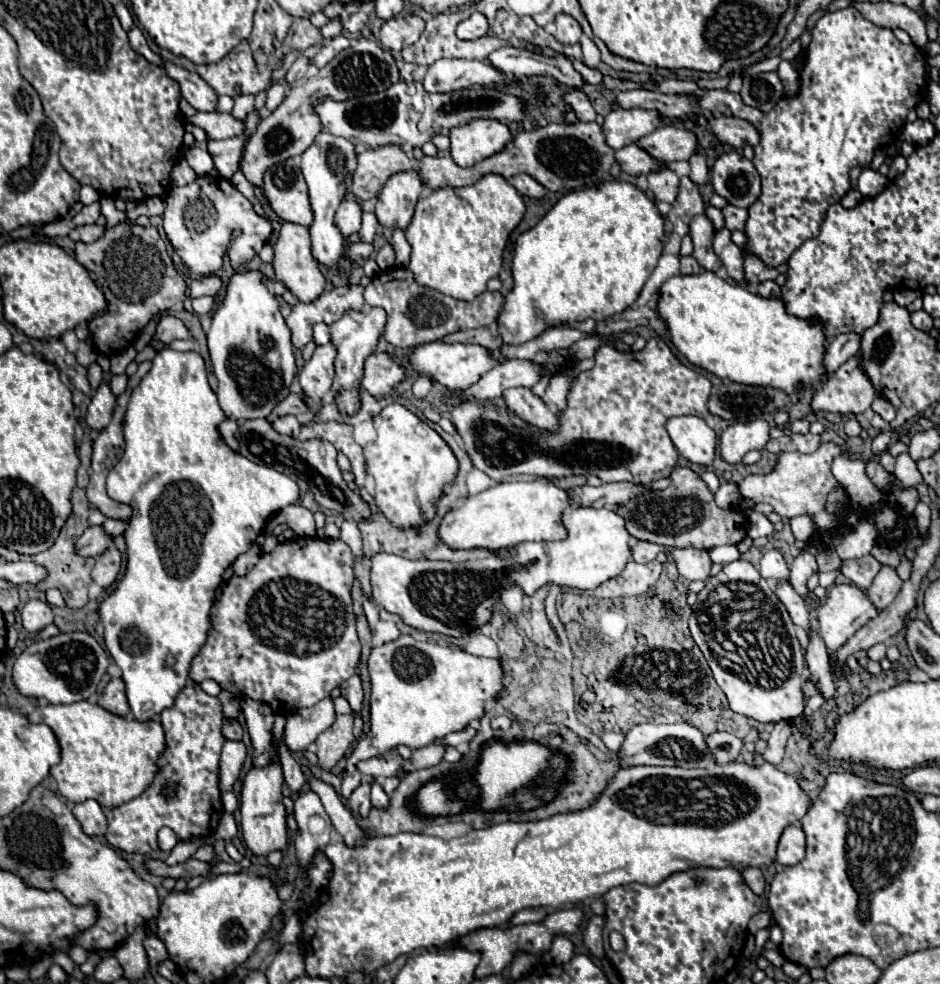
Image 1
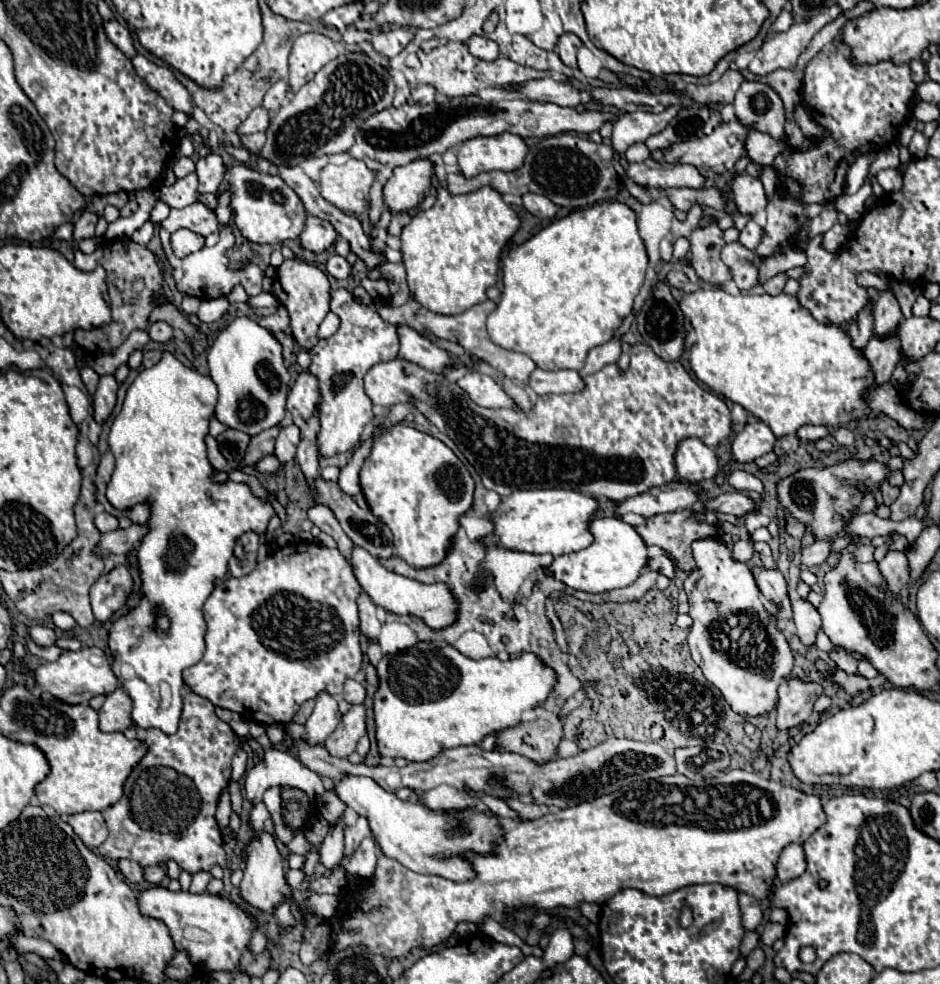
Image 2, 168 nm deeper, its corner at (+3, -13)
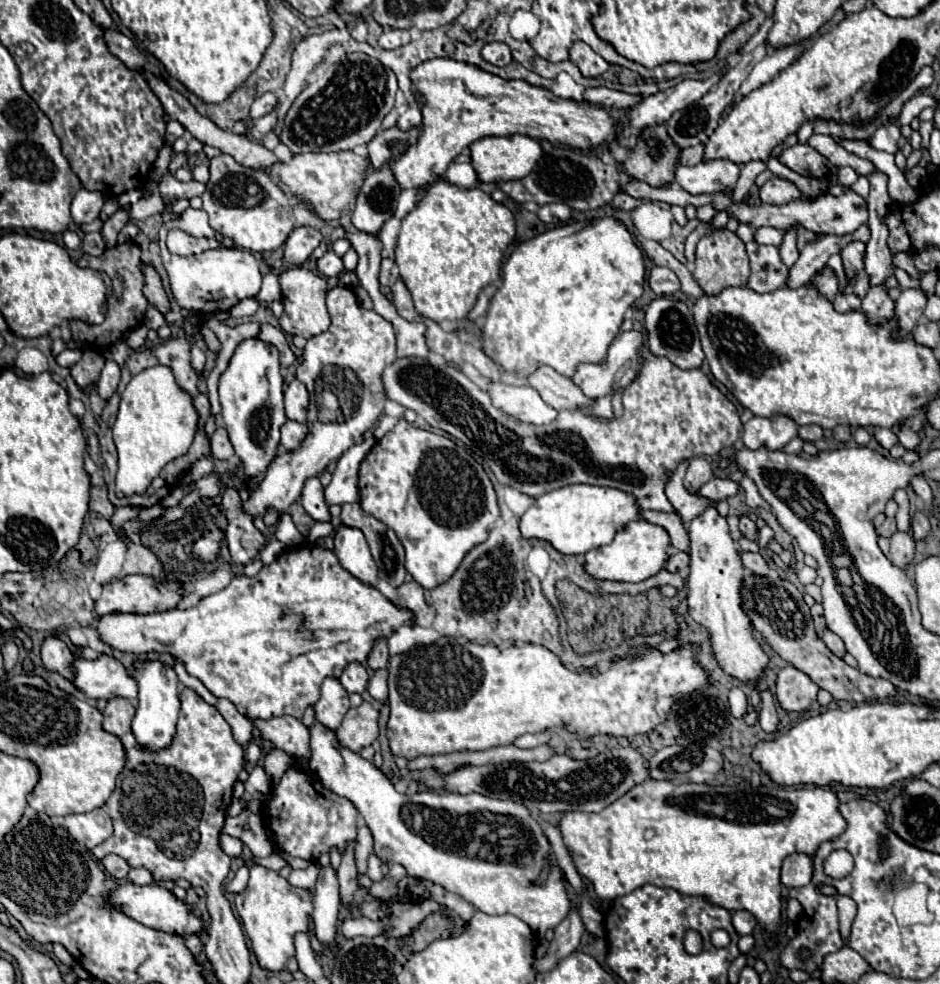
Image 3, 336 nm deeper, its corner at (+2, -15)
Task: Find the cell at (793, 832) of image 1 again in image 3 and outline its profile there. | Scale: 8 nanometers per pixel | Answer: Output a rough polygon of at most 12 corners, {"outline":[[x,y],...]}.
{"outline":[[787,855],[781,867],[785,887],[803,887],[813,875],[809,855]]}

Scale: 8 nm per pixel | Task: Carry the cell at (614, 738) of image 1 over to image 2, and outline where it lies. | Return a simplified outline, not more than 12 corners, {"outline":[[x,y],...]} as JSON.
{"outline":[[562,739],[556,747],[560,757],[570,757],[582,749],[568,739]]}

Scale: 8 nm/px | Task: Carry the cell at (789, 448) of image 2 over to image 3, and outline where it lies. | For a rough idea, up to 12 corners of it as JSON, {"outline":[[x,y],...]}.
{"outline":[[817,425],[799,427],[799,437],[803,441],[819,441],[823,429]]}

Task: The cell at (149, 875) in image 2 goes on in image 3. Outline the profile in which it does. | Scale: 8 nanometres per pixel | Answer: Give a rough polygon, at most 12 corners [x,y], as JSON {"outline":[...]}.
{"outline":[[145,867],[129,871],[127,881],[135,885],[153,883],[151,871]]}

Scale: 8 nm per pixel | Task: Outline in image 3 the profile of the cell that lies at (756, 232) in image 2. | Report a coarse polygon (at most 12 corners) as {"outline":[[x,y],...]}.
{"outline":[[759,227],[755,241],[763,245],[779,245],[781,231],[773,227]]}

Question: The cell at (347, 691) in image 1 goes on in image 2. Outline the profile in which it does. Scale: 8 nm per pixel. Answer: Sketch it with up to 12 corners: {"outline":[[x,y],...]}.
{"outline":[[360,681],[344,683],[344,699],[358,705],[366,697]]}

